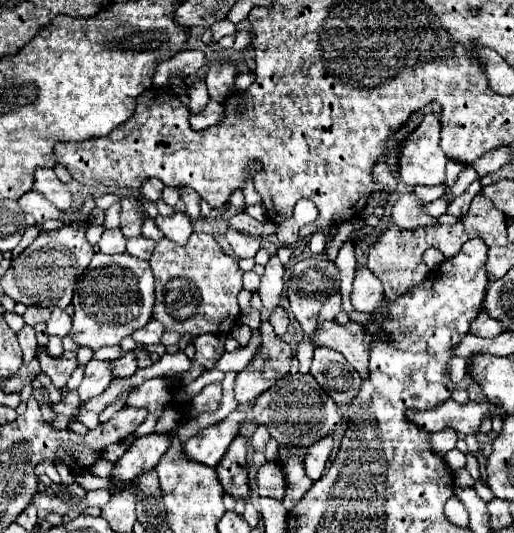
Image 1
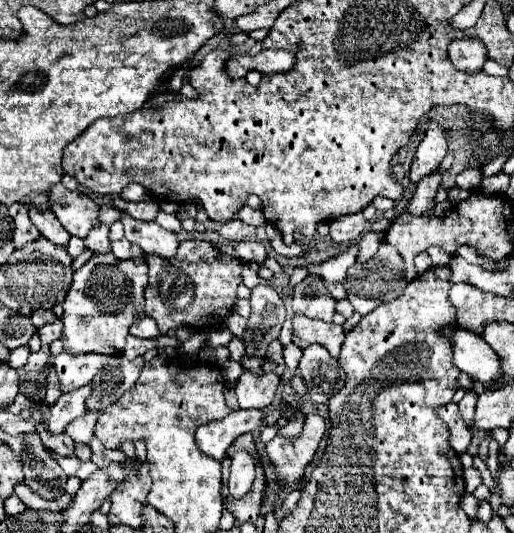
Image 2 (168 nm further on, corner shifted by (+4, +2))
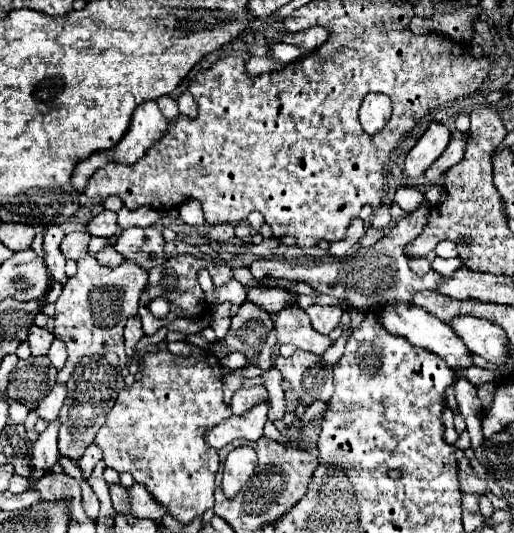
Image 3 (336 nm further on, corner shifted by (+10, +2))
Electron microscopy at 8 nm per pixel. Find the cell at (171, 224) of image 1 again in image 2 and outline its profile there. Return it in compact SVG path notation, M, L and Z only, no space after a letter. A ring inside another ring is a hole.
M122 216L126 240L138 244L146 256L160 256L164 260L174 258L178 248L178 236L174 232L164 230L156 222L140 222L132 216Z

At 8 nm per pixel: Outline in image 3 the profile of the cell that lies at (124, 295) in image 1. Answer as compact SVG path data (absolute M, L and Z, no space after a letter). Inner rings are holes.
M86 256L78 262L78 272L66 280L58 300L56 300L56 314L54 314L54 336L66 344L68 360L64 368L58 372L58 380L66 382L74 368L80 364L84 356L92 354L106 354L114 352L120 356L120 362L126 362L122 330L124 322L130 316L138 314L138 300L148 282L148 272L124 260L116 268L100 266L94 256Z

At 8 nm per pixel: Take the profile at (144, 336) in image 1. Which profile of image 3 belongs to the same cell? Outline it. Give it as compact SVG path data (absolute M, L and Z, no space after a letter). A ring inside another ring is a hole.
M136 316L136 318L128 318L128 322L126 322L126 326L124 326L124 344L126 344L126 354L128 354L128 358L132 358L134 346L136 346L136 342L138 342L142 336L144 336L144 330L142 330L142 326L140 326L140 318L138 318L138 316Z

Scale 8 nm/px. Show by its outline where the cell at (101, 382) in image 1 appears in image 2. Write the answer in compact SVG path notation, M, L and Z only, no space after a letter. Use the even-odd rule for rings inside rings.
M82 386L70 394L62 394L58 402L50 408L48 434L62 434L66 426L86 412L86 398L90 394L90 386Z

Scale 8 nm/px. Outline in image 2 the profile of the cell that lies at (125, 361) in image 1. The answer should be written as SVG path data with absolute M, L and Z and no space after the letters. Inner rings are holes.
M72 354L54 356L54 368L58 372L62 394L72 392L80 386L90 384L90 380L100 374L110 362L110 356L100 354L82 354L80 358L72 358Z

